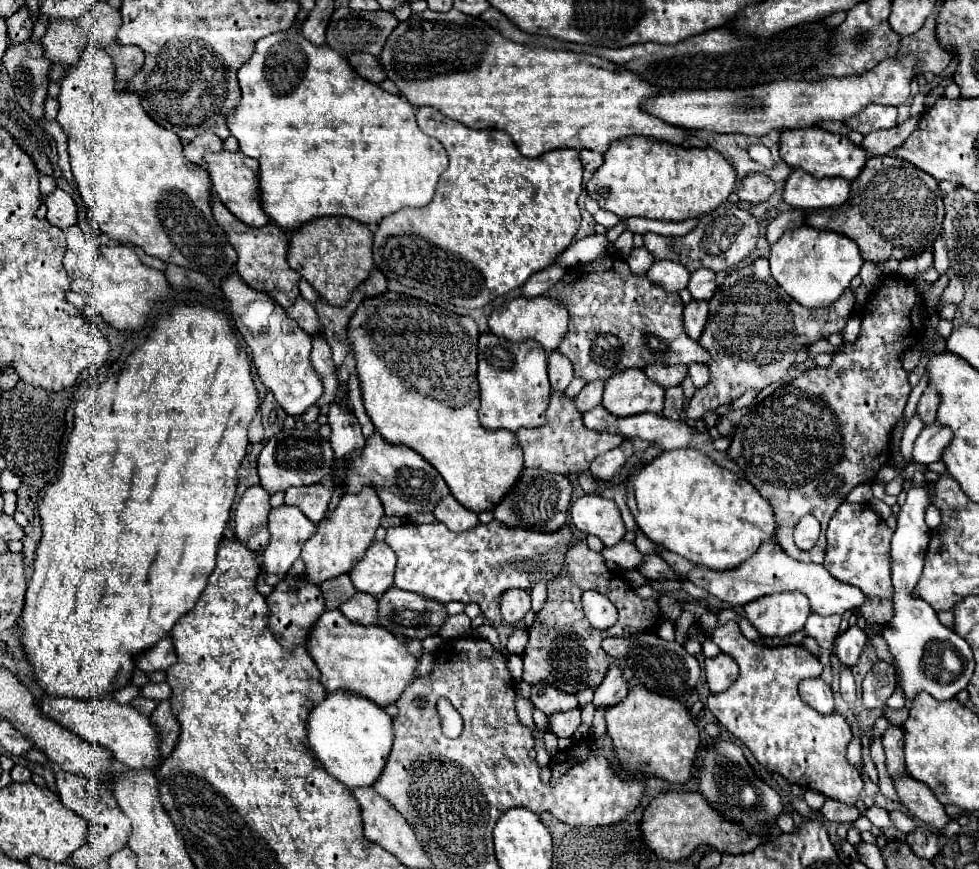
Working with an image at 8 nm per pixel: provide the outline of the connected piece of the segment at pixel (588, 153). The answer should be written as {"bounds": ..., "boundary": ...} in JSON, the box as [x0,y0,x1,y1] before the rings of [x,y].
{"bounds":[579,150,603,172],"boundary":[[[581,150],[579,156],[581,156],[583,168],[589,170],[589,172],[595,172],[603,164],[603,154],[599,154],[595,150]]]}

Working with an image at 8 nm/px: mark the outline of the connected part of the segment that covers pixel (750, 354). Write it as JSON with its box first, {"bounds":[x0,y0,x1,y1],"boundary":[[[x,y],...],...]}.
{"bounds":[685,258,853,420],"boundary":[[[757,258],[753,264],[733,270],[709,300],[709,320],[699,342],[711,354],[711,382],[695,392],[685,408],[687,416],[701,420],[707,410],[731,404],[745,390],[763,390],[779,382],[805,344],[843,332],[853,302],[853,292],[847,288],[839,300],[827,308],[803,308],[773,280],[767,258]]]}

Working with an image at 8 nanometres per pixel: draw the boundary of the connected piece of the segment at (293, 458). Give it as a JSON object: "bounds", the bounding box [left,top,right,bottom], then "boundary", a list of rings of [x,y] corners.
{"bounds":[257,428,335,494],"boundary":[[[293,428],[293,430],[281,430],[263,446],[257,460],[257,470],[261,486],[269,494],[275,494],[275,492],[285,492],[291,486],[321,484],[331,474],[333,460],[335,460],[333,450],[327,438],[323,438],[317,430]]]}

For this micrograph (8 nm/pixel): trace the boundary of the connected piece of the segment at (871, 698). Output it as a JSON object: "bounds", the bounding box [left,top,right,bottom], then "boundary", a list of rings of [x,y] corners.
{"bounds":[863,662,895,708],"boundary":[[[875,662],[863,680],[865,708],[885,708],[885,702],[893,694],[895,686],[895,668],[887,662]]]}

